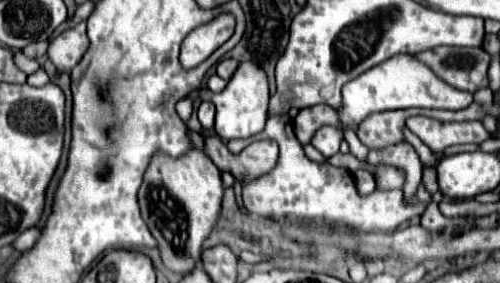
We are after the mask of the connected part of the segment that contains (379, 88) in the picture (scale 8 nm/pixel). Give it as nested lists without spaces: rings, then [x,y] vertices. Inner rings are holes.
[[[399,54],[397,58],[389,58],[389,62],[381,62],[367,70],[357,80],[351,80],[343,86],[343,102],[337,108],[343,130],[351,130],[359,126],[369,114],[385,112],[385,110],[401,110],[401,108],[445,108],[445,110],[461,110],[473,102],[473,94],[465,94],[463,90],[453,90],[445,82],[441,82],[425,64],[417,62],[413,56]]]

